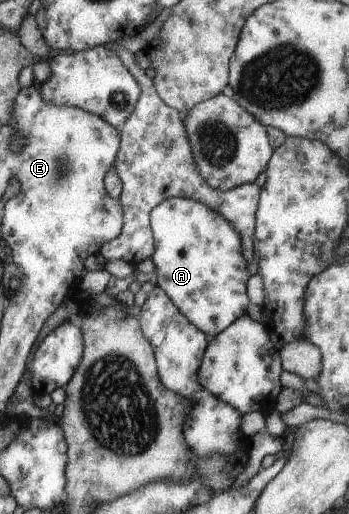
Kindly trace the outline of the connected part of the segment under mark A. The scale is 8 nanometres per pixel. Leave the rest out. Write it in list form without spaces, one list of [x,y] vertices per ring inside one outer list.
[[[170,197],[160,204],[152,212],[151,224],[156,240],[156,250],[151,256],[155,266],[154,282],[169,295],[170,300],[198,329],[215,337],[235,320],[247,314],[247,306],[251,302],[246,296],[246,281],[251,275],[244,264],[241,235],[233,224],[201,201],[182,197]]]

